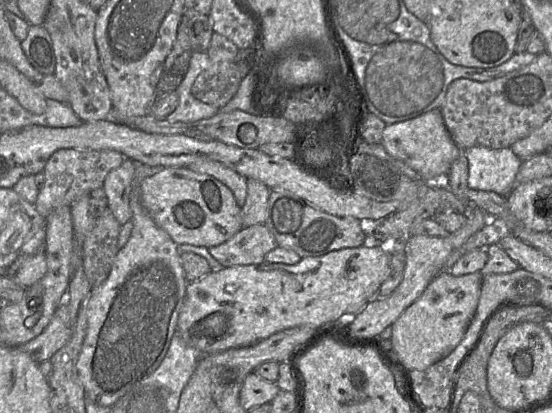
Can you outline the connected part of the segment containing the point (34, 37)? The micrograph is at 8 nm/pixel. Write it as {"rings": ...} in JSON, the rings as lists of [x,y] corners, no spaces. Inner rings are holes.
{"rings":[[[31,25],[21,48],[30,64],[40,73],[55,73],[55,54],[51,37],[44,25]]]}

